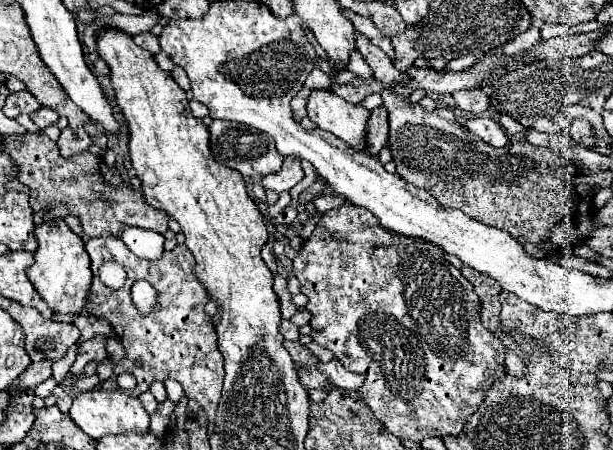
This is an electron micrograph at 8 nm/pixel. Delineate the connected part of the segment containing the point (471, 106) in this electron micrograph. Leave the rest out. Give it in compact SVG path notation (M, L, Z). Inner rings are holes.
M463 90L463 92L455 92L453 94L455 104L467 112L473 114L481 114L489 108L489 94L481 92L481 90Z

